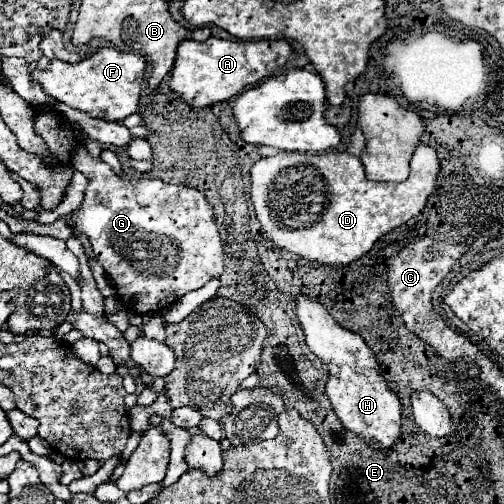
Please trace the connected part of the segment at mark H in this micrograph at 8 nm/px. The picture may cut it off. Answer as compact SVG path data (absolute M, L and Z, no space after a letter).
M298 294L296 298L296 318L300 320L300 326L304 330L308 348L320 360L324 360L324 364L330 370L326 396L344 428L358 434L366 442L384 444L382 450L394 448L400 438L402 406L398 396L388 388L386 378L382 376L378 362L372 350L362 340L362 336L336 324L336 320L316 298L304 294Z

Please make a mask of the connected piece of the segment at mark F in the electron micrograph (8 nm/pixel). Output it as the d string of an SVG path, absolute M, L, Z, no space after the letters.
M102 48L100 52L76 64L54 60L50 62L46 70L36 68L32 72L32 82L40 84L40 88L56 102L68 104L70 108L86 112L92 118L102 118L106 122L118 122L138 112L144 70L146 70L146 62L140 54L120 52L114 48Z

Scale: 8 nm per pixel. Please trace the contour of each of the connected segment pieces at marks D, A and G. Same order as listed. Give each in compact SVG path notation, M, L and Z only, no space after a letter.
M418 144L410 160L410 174L406 182L372 182L364 174L364 166L358 156L348 152L324 152L324 154L298 154L298 152L278 152L270 158L260 158L252 170L252 204L256 218L262 224L266 236L280 248L290 250L306 260L314 260L330 266L346 266L362 258L372 244L394 230L396 226L418 216L434 190L436 176L440 170L434 148Z
M208 38L206 42L186 40L178 48L176 64L170 76L170 88L190 106L212 106L216 102L224 102L248 86L262 82L280 70L290 58L292 48L286 40L222 40Z
M76 144L70 162L78 172L88 176L86 196L74 212L74 230L88 236L96 260L114 280L124 306L136 314L154 314L176 302L184 294L202 288L208 280L220 278L224 268L224 252L214 222L212 206L200 190L174 186L162 180L124 180L100 158L92 158L84 144Z

